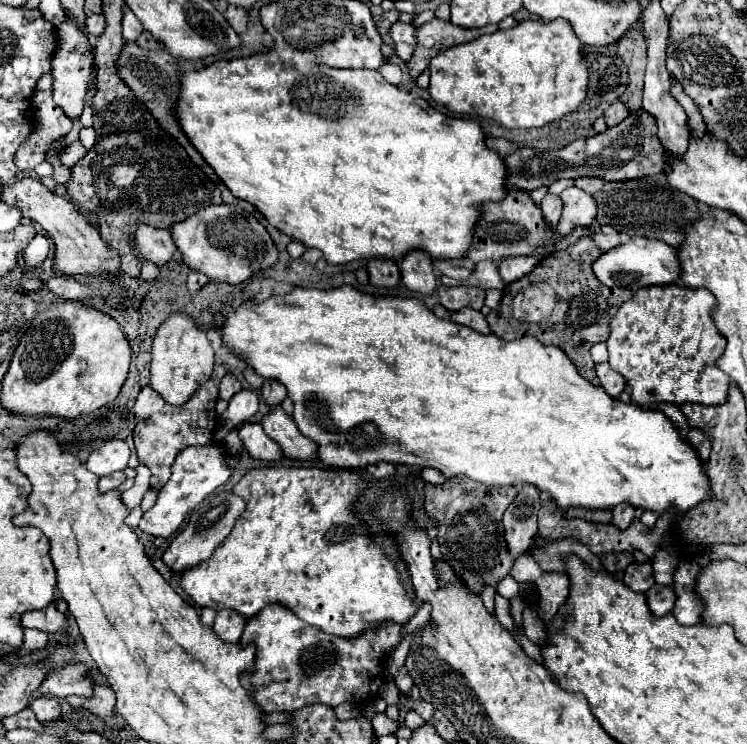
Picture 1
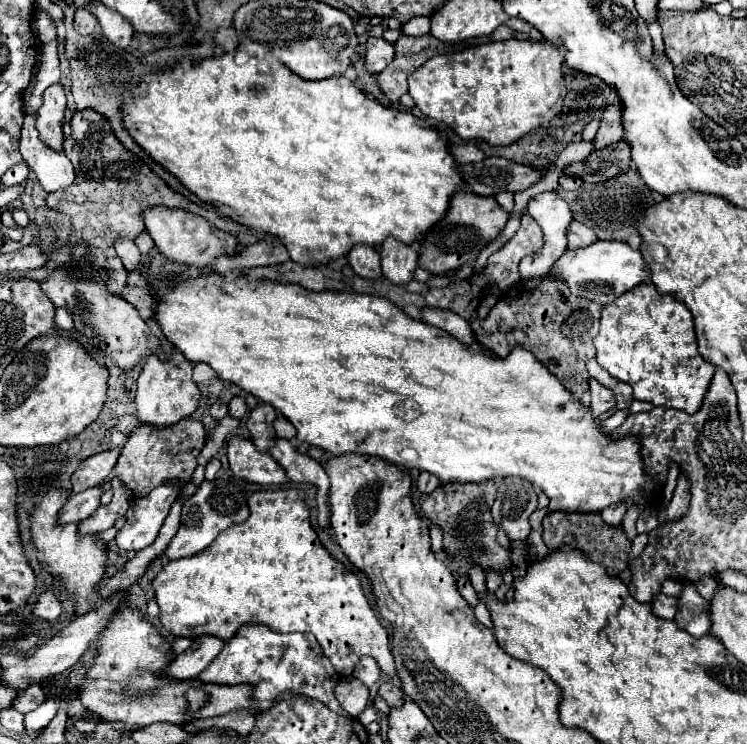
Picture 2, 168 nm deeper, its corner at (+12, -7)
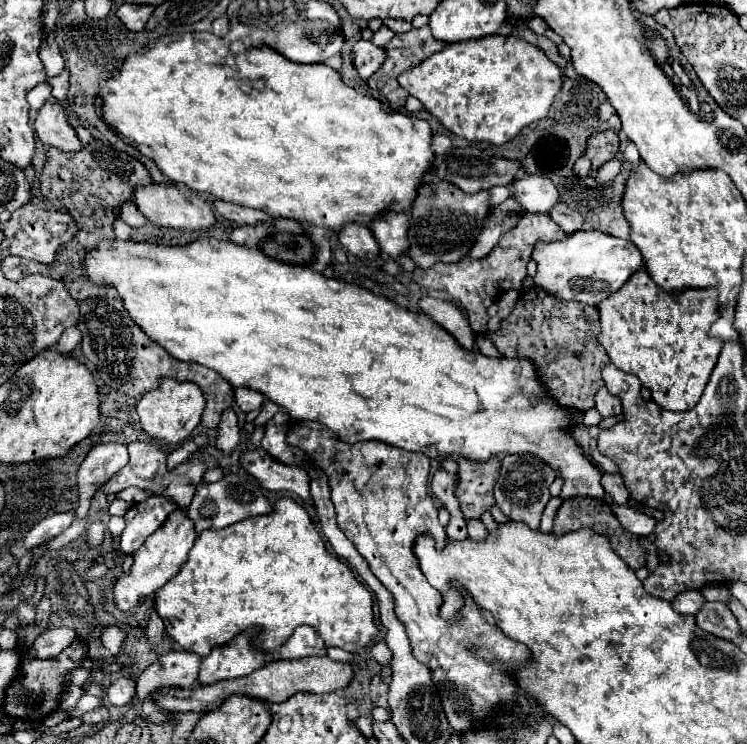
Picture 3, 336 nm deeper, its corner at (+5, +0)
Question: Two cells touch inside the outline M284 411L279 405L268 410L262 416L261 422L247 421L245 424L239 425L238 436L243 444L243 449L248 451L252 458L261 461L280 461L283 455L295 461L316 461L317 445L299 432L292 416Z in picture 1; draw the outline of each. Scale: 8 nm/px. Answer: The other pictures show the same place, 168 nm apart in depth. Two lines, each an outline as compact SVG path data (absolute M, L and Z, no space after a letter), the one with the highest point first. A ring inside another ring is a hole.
M282 406L268 410L259 424L269 438L275 440L283 455L295 461L316 461L317 445L298 430L292 416Z
M249 422L239 425L238 436L243 449L248 451L252 458L261 461L276 462L283 458L280 445L269 438L259 422Z

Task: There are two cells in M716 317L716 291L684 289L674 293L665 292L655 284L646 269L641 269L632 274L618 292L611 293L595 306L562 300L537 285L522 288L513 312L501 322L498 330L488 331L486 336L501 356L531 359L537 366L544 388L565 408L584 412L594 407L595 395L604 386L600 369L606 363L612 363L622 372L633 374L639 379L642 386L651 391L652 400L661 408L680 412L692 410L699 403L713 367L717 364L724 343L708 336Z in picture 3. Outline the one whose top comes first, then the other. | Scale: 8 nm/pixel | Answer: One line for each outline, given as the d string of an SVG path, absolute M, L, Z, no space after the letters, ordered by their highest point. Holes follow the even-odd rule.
M641 269L632 274L618 292L611 293L602 300L598 308L600 331L595 337L606 350L610 363L639 379L642 386L651 391L652 400L661 408L671 412L692 410L704 394L724 344L720 339L708 336L717 317L716 291L684 289L674 293L665 292L655 284L646 269Z
M533 285L530 288L522 288L519 300L513 308L513 312L501 322L499 329L488 331L486 336L493 342L501 356L506 358L531 359L537 366L541 383L547 388L551 397L565 408L585 411L594 407L594 398L597 391L604 386L600 369L610 363L609 356L603 346L599 344L595 334L600 331L600 313L598 305L583 304L573 300L562 300L550 294L543 288Z

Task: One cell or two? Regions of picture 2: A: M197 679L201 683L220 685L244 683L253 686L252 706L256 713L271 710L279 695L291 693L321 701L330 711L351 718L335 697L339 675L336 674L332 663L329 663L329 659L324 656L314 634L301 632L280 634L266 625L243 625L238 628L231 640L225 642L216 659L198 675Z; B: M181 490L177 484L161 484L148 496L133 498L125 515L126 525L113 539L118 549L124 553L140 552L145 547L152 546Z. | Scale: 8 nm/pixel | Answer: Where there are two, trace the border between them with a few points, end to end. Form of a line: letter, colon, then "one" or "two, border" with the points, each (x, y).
A: one
B: one

